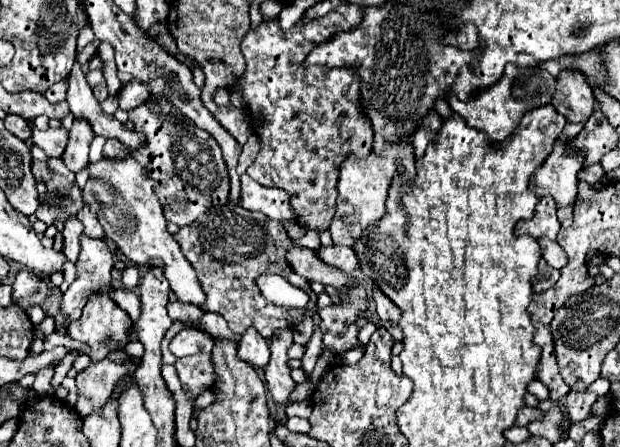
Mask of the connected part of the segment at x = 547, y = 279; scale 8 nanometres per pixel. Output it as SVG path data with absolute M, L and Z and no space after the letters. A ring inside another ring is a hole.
M542 259L540 265L538 265L538 277L534 277L534 291L536 291L536 293L542 293L542 291L554 287L554 283L558 281L558 277L560 277L560 271L554 269L554 267L550 267L550 265Z

